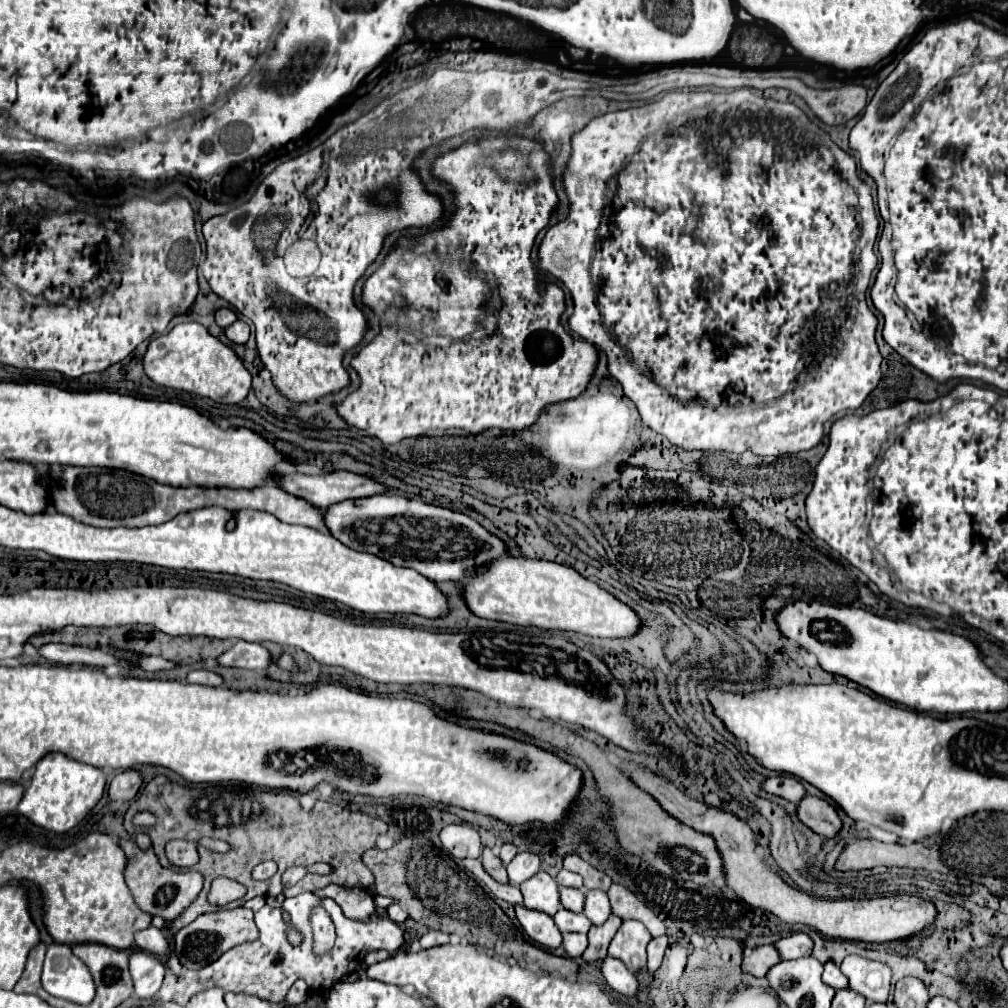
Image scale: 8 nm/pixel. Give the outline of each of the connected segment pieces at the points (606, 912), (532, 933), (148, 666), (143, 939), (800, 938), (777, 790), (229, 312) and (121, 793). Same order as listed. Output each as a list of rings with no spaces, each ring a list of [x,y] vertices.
[[[590,890],[586,892],[586,904],[584,904],[584,916],[592,924],[604,924],[610,916],[610,902],[608,894],[602,890]]]
[[[514,906],[516,910],[516,918],[522,924],[524,932],[538,944],[546,946],[546,948],[558,948],[562,944],[562,934],[556,928],[552,916],[544,914],[544,912],[536,912],[536,910],[528,910],[526,906]]]
[[[142,656],[138,660],[138,666],[146,672],[158,672],[158,670],[168,670],[168,668],[174,668],[176,664],[170,662],[170,660],[164,660],[164,658],[158,658],[158,656]]]
[[[150,926],[148,930],[142,930],[140,934],[136,934],[136,944],[138,944],[140,950],[148,950],[148,952],[164,958],[166,960],[166,968],[172,974],[180,974],[182,972],[182,964],[176,958],[176,952],[174,952],[168,936],[162,930],[158,930],[154,926]]]
[[[798,932],[798,934],[792,934],[792,936],[780,938],[778,942],[774,942],[774,946],[780,952],[780,958],[782,960],[810,956],[810,952],[812,952],[812,940],[804,932]]]
[[[774,776],[774,778],[768,778],[764,782],[764,790],[774,794],[774,796],[782,796],[782,798],[794,802],[794,804],[798,804],[806,796],[804,786],[794,776]]]
[[[218,308],[218,310],[216,310],[216,324],[218,324],[220,328],[230,326],[236,318],[238,318],[238,316],[236,316],[236,312],[234,312],[232,308]]]
[[[126,770],[114,776],[114,780],[108,786],[108,796],[112,800],[122,800],[122,802],[130,802],[142,784],[142,776],[138,770]]]

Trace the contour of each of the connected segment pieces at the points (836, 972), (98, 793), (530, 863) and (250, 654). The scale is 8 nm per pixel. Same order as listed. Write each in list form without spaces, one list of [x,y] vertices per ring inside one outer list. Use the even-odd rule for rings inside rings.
[[[826,962],[824,964],[824,972],[822,972],[822,980],[836,988],[836,990],[842,990],[842,988],[848,988],[848,980],[844,978],[844,974],[840,972],[840,968],[834,964],[834,962]]]
[[[52,752],[36,764],[36,772],[18,804],[18,812],[36,826],[62,834],[72,830],[98,804],[104,794],[104,786],[106,776],[100,768],[92,768],[88,764],[72,760],[62,752]]]
[[[520,852],[514,856],[514,860],[506,866],[510,884],[520,886],[524,880],[532,878],[540,870],[540,856],[532,852]]]
[[[238,640],[228,652],[224,652],[218,658],[218,662],[222,666],[234,666],[234,668],[264,672],[270,666],[270,652],[260,644]]]

